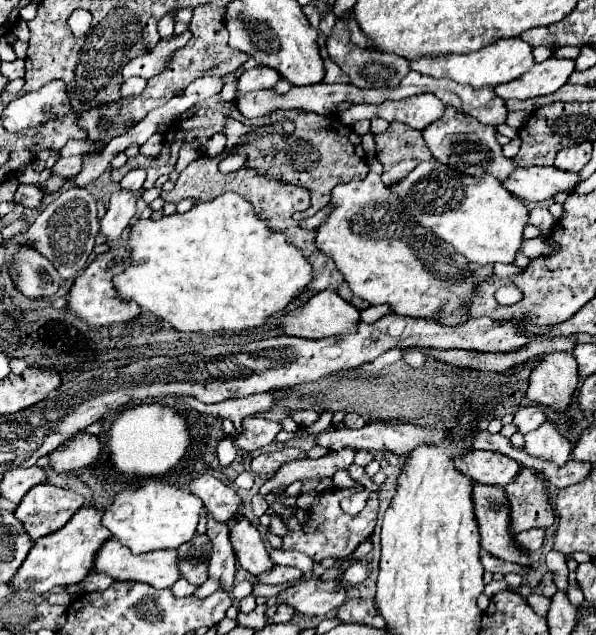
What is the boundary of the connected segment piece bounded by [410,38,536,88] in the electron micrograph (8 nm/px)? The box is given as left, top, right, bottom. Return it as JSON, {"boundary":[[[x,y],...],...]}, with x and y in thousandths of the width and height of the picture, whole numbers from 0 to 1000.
{"boundary":[[[839,60],[829,69],[815,72],[812,79],[799,79],[792,85],[775,85],[775,88],[748,88],[748,91],[705,91],[698,98],[688,98],[688,107],[708,117],[721,117],[728,123],[755,123],[772,132],[785,132],[792,139],[809,139],[809,135],[836,135],[859,129],[862,123],[872,123],[872,117],[886,113],[899,101],[896,85],[889,69],[883,69],[872,60]]]}

